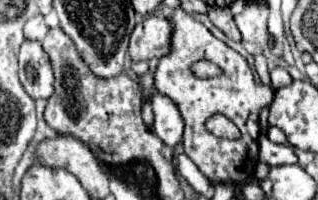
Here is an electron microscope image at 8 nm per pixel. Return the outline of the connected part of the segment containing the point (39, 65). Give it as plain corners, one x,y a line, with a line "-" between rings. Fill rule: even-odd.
23,42
19,52
19,80
25,92
33,98
49,98
53,94
53,70
49,56
39,42

